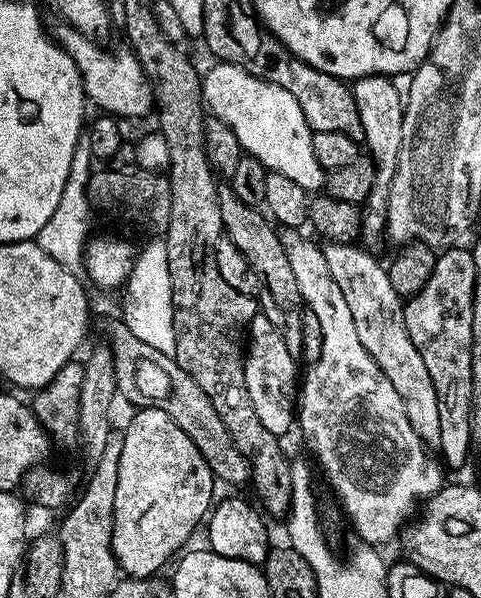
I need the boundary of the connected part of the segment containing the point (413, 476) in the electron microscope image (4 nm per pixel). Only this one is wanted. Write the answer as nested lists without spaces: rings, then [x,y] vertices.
[[[295,230],[284,231],[283,245],[289,266],[293,266],[297,290],[301,290],[306,311],[317,314],[317,322],[321,326],[321,358],[309,365],[304,380],[302,377],[301,391],[297,396],[297,428],[303,431],[303,436],[315,455],[314,463],[317,468],[319,463],[320,470],[327,475],[344,514],[351,519],[351,524],[359,535],[358,539],[364,544],[384,546],[403,532],[405,525],[412,519],[411,511],[414,510],[415,503],[418,500],[418,504],[428,501],[444,486],[444,469],[436,457],[435,461],[427,453],[430,452],[428,445],[417,438],[417,430],[409,426],[409,418],[405,418],[405,405],[401,403],[397,390],[393,390],[389,378],[381,374],[381,366],[377,366],[369,350],[361,346],[353,314],[345,303],[345,294],[341,294],[337,281],[329,272],[329,262],[325,262],[322,247],[299,235],[303,234]]]

